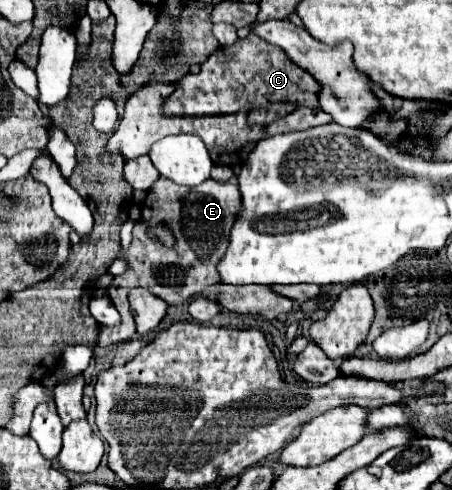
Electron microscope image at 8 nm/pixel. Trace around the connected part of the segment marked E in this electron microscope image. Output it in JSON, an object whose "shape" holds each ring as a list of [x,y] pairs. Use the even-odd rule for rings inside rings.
{"shape":[[[161,176],[149,188],[141,204],[141,222],[135,224],[133,228],[133,240],[127,250],[119,250],[117,254],[127,262],[127,270],[115,276],[107,288],[107,296],[121,314],[121,324],[113,328],[107,326],[99,328],[97,334],[99,348],[119,344],[135,336],[135,322],[131,318],[129,302],[127,302],[127,292],[131,288],[135,286],[147,288],[167,304],[177,306],[203,292],[207,286],[219,284],[219,274],[215,274],[215,266],[227,250],[227,238],[235,214],[239,214],[239,202],[241,198],[235,180],[215,182],[213,178],[209,178],[195,188],[187,188]],[[159,224],[165,224],[173,232],[175,250],[165,248],[161,240],[155,238],[151,230],[147,230],[147,226],[159,226]]]}

